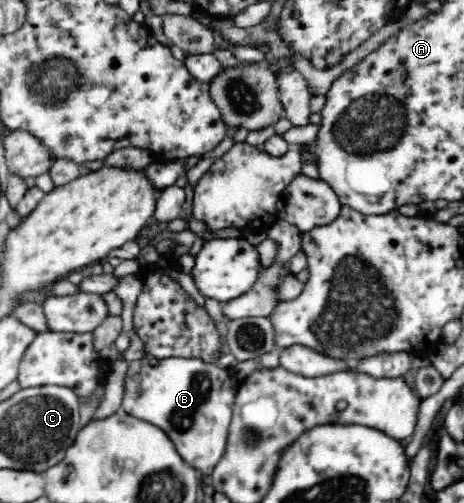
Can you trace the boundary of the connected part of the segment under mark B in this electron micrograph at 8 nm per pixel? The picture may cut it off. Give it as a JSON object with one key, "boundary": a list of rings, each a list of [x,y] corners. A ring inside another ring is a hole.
{"boundary":[[[147,356],[128,365],[129,369],[125,376],[125,393],[120,411],[162,428],[170,440],[174,441],[176,450],[184,461],[195,469],[202,470],[203,474],[211,474],[226,448],[236,394],[232,370],[196,358],[158,359]]]}

